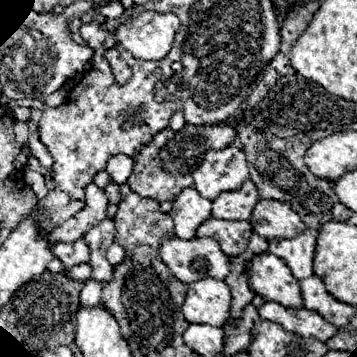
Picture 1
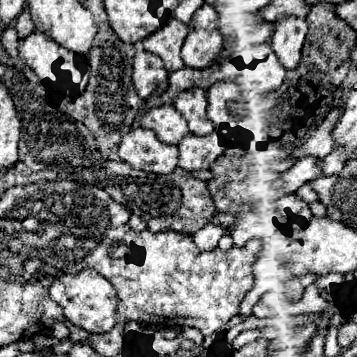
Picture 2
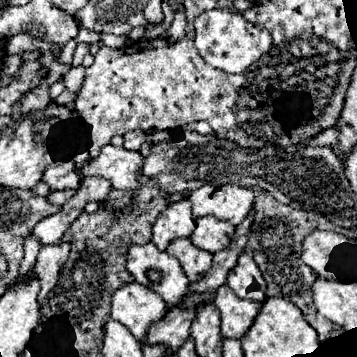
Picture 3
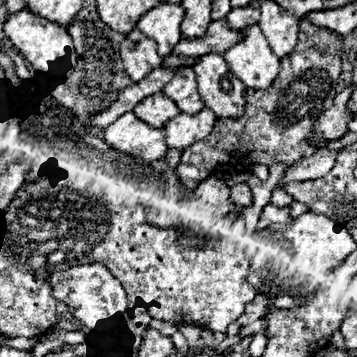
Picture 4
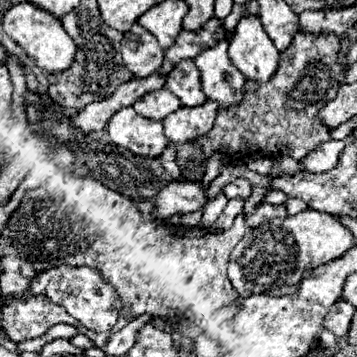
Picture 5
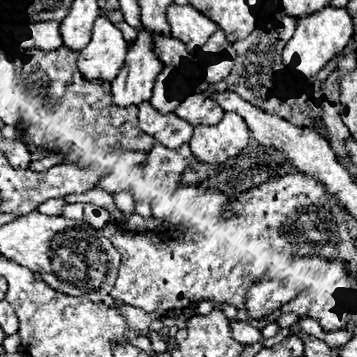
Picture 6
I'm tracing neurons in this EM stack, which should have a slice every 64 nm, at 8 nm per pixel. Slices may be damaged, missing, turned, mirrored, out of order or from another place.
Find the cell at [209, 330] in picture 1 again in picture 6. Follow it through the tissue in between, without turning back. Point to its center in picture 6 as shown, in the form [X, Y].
[75, 30]

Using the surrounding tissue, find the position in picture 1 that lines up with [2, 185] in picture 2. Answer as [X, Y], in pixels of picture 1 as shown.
[288, 39]

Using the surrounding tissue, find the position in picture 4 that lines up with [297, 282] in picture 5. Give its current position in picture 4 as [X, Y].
[313, 289]

